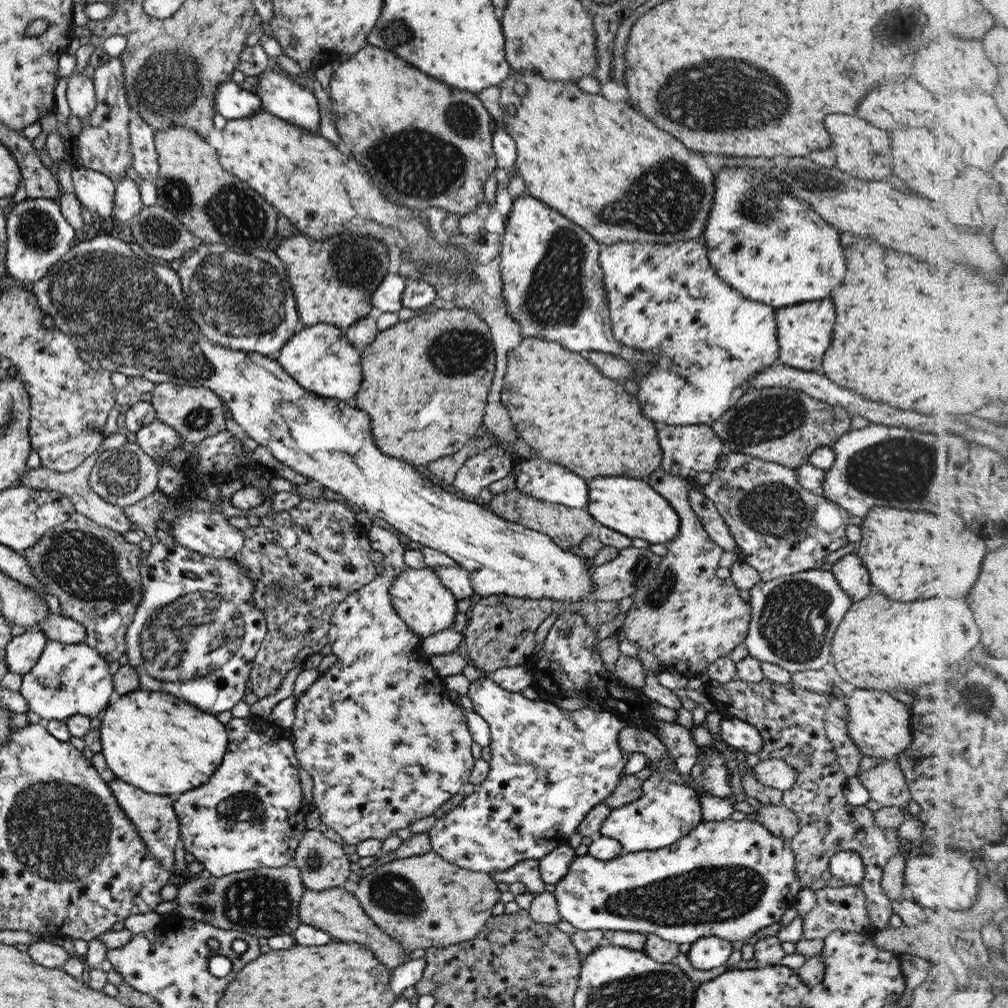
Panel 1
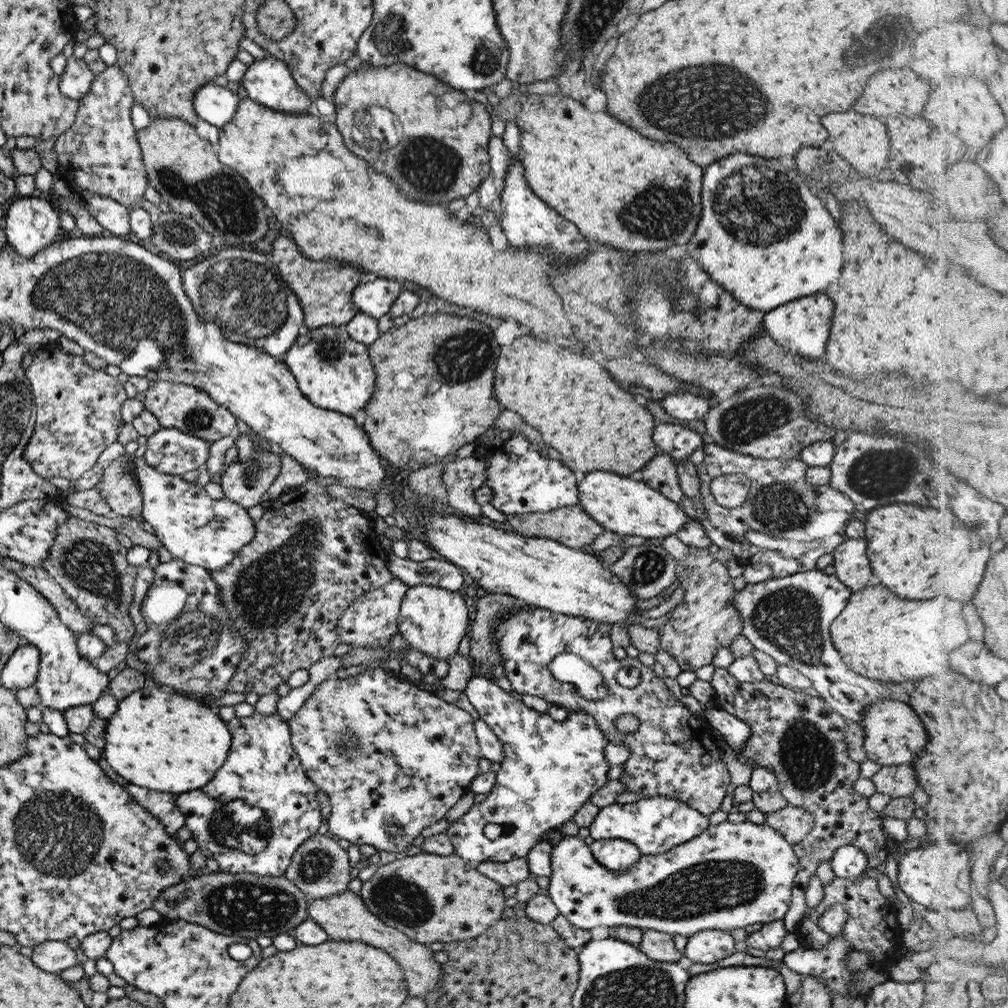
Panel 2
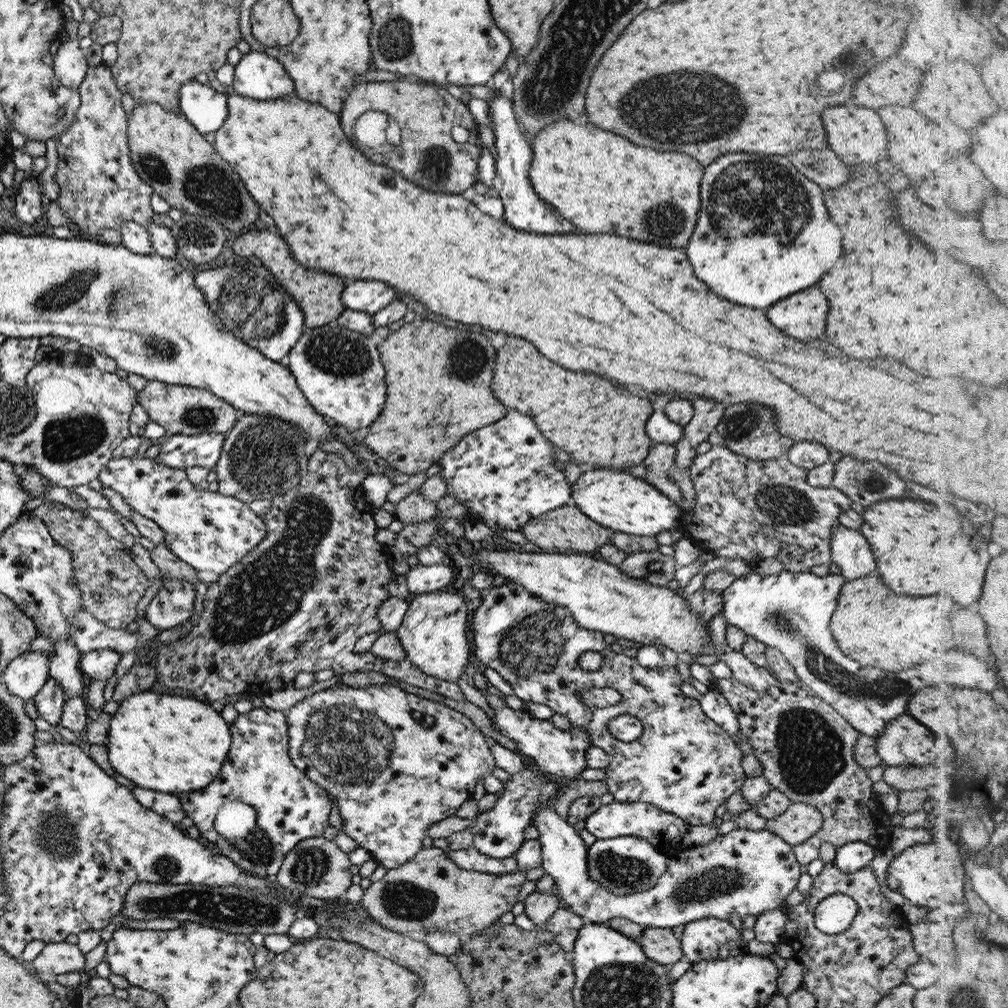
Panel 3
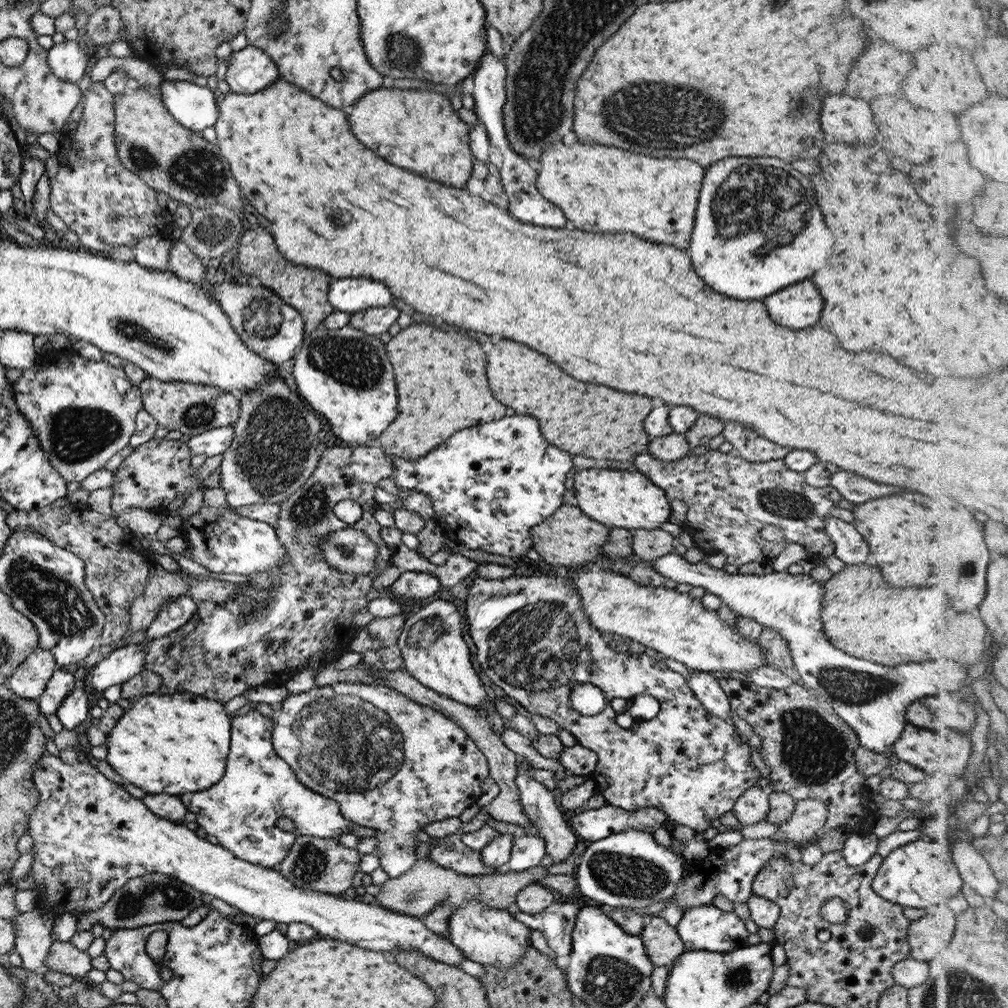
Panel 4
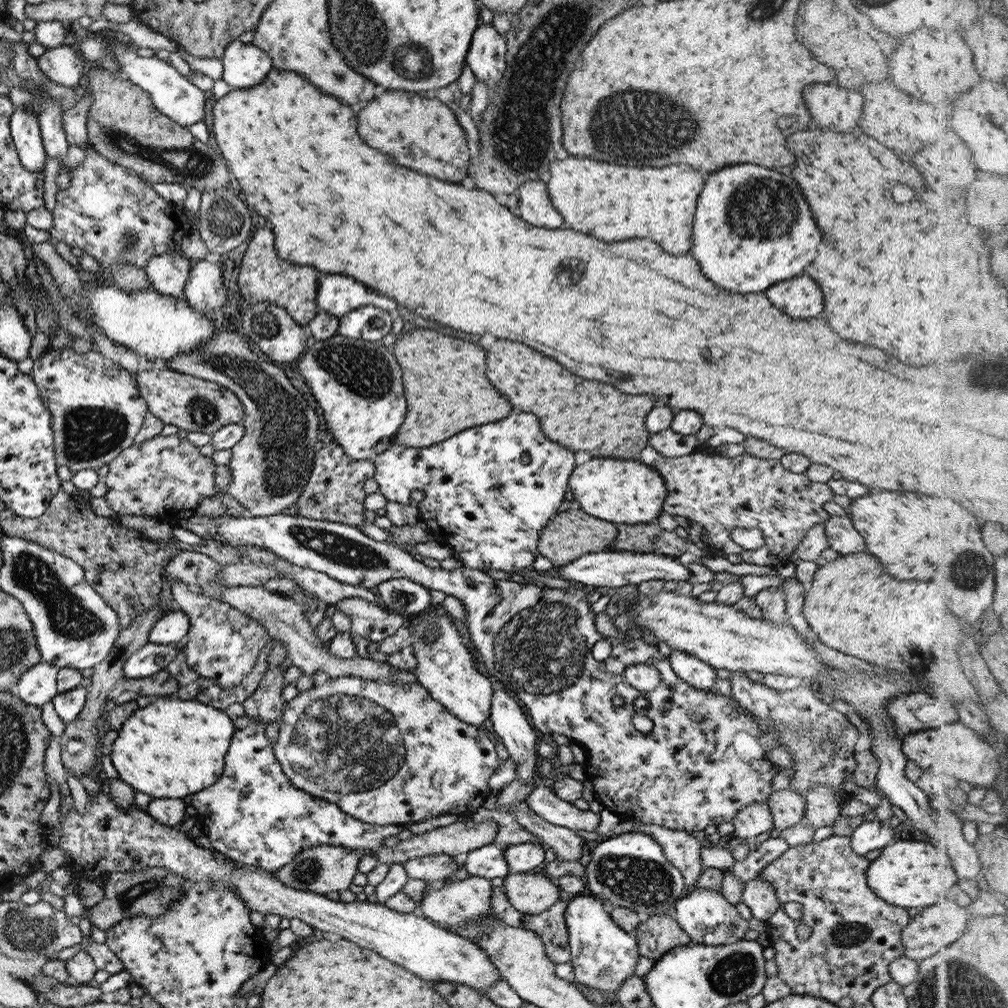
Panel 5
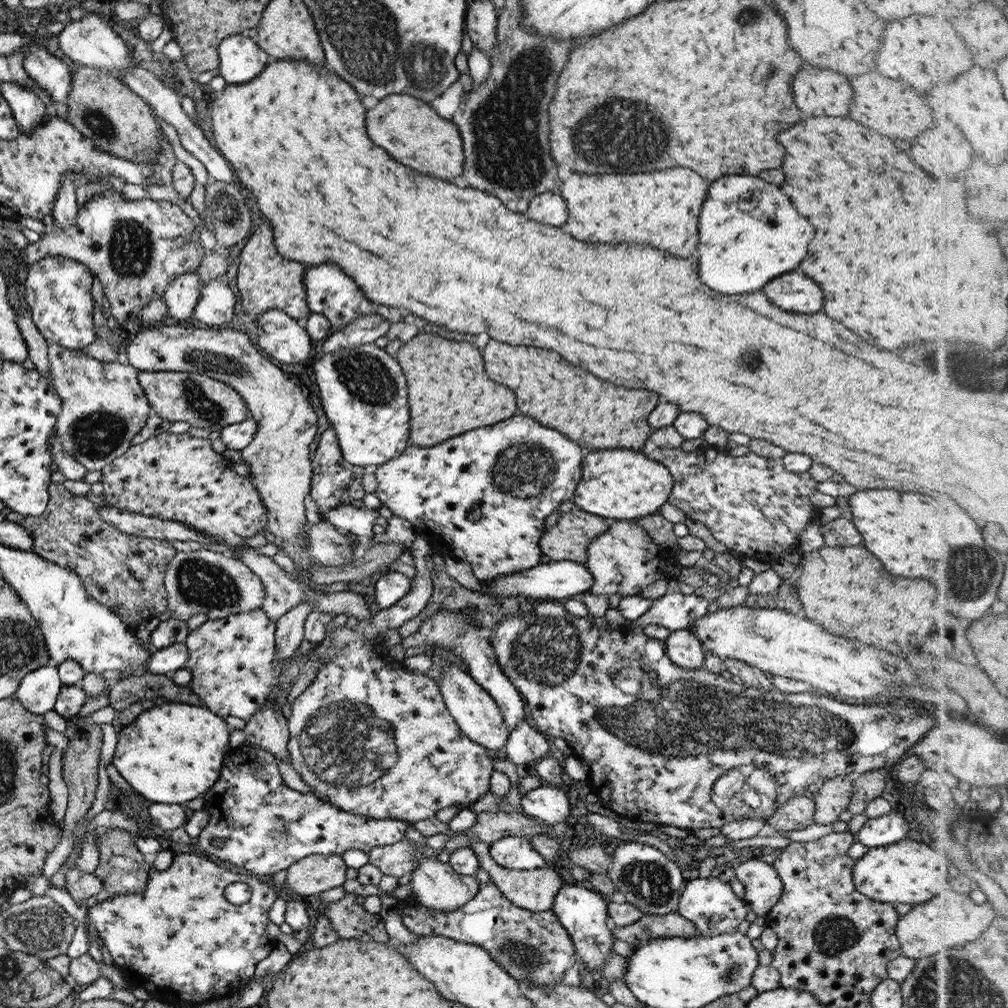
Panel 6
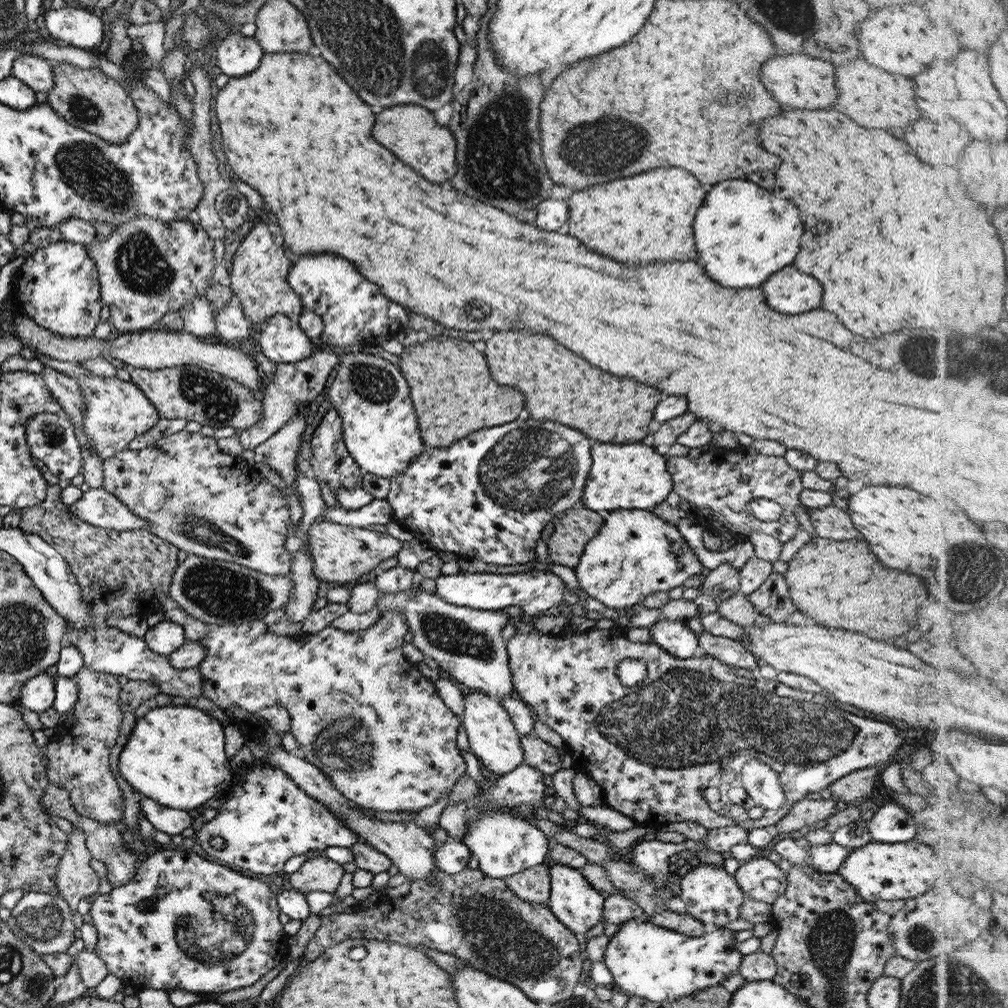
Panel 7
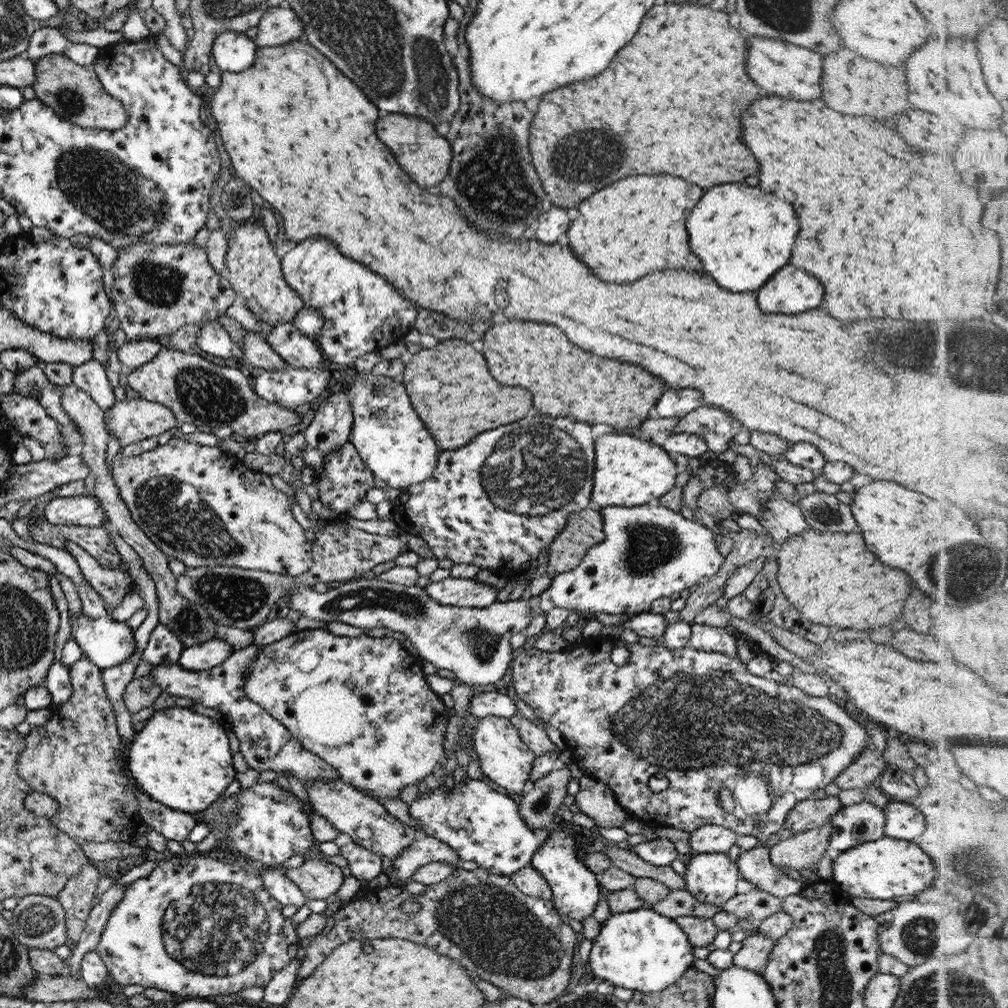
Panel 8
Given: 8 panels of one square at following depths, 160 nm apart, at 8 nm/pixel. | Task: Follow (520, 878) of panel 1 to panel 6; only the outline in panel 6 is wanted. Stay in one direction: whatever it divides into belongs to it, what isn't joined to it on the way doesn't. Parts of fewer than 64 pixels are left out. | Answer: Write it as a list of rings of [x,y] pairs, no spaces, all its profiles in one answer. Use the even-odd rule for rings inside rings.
[[[401,838],[393,844],[376,846],[367,852],[367,862],[376,866],[383,875],[399,879],[405,874],[410,875],[411,871],[418,868],[421,859],[425,857],[435,857],[438,851],[430,847],[416,846],[411,841]]]

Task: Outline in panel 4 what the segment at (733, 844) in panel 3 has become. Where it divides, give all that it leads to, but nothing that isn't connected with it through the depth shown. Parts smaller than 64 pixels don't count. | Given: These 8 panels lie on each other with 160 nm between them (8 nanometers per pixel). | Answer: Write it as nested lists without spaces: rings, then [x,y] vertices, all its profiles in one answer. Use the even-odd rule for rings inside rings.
[[[525,757],[517,758],[516,761],[516,775],[513,781],[517,785],[519,791],[519,802],[521,803],[523,812],[529,817],[529,820],[538,828],[538,836],[544,841],[546,855],[553,861],[552,864],[565,860],[571,856],[571,852],[580,840],[568,826],[568,823],[563,821],[561,812],[555,805],[553,799],[553,792],[549,792],[541,783],[538,783],[528,773],[530,770],[529,761]],[[775,837],[760,838],[759,840],[742,839],[737,845],[726,849],[713,847],[708,851],[705,858],[701,860],[690,859],[690,862],[685,862],[685,874],[680,878],[673,897],[641,908],[638,912],[648,919],[655,915],[659,916],[660,912],[669,904],[673,904],[674,907],[683,912],[686,908],[697,905],[711,905],[711,900],[716,895],[726,897],[731,902],[746,903],[753,894],[751,883],[758,870],[769,859],[782,859],[783,857],[785,857],[785,847],[775,843]]]

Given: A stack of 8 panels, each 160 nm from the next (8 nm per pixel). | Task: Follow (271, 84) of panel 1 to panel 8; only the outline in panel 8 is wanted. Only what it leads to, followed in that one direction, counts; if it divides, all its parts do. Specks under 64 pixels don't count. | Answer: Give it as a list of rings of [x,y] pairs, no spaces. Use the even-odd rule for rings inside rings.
[[[220,32],[213,39],[210,54],[219,70],[241,72],[253,62],[256,47],[244,32]]]

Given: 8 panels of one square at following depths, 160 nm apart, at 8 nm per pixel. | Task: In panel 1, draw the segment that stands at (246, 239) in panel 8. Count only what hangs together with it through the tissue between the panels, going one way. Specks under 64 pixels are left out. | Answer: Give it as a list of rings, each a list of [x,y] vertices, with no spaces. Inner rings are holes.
[[[352,232],[332,234],[323,242],[311,242],[305,236],[290,236],[275,245],[274,254],[285,266],[295,296],[298,320],[304,326],[325,323],[346,329],[356,320],[374,313],[368,296],[387,274],[389,263],[387,246],[380,240]]]

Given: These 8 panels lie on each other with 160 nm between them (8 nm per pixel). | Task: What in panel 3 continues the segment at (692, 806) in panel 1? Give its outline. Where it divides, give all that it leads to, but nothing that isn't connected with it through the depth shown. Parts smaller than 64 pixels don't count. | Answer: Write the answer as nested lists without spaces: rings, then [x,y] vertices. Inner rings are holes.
[[[641,801],[632,803],[612,803],[599,805],[599,808],[584,818],[584,829],[596,839],[617,838],[618,836],[636,836],[645,839],[661,851],[670,852],[679,847],[678,842],[689,830],[690,825],[678,816],[665,812],[652,804]]]

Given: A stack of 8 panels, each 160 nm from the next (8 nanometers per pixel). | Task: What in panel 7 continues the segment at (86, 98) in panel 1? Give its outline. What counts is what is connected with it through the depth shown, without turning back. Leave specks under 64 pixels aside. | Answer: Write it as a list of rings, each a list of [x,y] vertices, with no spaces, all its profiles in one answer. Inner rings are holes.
[[[32,54],[17,55],[13,59],[10,76],[26,84],[34,92],[49,92],[53,86],[52,62]]]

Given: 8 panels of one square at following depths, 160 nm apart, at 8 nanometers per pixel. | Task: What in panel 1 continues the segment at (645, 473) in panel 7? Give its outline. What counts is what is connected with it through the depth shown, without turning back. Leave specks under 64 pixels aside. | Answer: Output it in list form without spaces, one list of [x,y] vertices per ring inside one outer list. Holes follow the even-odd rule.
[[[599,476],[589,480],[586,508],[599,525],[627,538],[643,538],[649,544],[667,544],[678,531],[680,520],[671,505],[645,482],[625,476]]]

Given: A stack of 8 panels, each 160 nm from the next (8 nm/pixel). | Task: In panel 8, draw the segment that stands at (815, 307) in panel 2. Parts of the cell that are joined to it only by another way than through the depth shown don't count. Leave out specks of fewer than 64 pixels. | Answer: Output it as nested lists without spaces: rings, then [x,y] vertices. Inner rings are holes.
[[[783,266],[755,292],[757,304],[766,314],[797,314],[811,310],[821,304],[821,294],[821,284],[793,266]]]

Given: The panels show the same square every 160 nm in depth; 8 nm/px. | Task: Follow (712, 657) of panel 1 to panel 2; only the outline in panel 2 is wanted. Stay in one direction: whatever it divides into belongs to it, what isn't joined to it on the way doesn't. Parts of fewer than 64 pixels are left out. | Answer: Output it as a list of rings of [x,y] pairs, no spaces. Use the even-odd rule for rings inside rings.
[[[663,451],[657,452],[645,466],[641,468],[641,482],[655,488],[666,499],[680,506],[682,490],[676,475],[675,461]],[[687,547],[687,554],[677,562],[677,571],[681,565],[689,570],[687,579],[680,584],[685,588],[682,600],[669,612],[662,628],[653,628],[657,632],[660,650],[675,658],[681,672],[693,672],[710,665],[717,648],[730,647],[742,630],[741,617],[733,604],[733,579],[724,573],[720,562],[713,560],[707,548]]]

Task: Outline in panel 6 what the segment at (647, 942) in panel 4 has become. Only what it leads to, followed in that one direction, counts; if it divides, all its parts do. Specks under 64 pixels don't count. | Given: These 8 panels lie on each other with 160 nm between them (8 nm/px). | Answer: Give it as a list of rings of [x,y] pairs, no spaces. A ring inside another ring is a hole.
[[[676,912],[664,915],[642,915],[627,926],[611,926],[615,939],[623,940],[633,946],[659,937],[693,937],[697,932],[693,923]]]

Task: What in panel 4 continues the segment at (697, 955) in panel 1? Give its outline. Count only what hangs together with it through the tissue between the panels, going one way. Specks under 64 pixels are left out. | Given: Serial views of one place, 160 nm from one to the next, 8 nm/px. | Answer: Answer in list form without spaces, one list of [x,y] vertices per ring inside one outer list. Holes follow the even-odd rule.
[[[711,904],[686,908],[675,927],[685,951],[729,952],[746,945],[749,933],[743,924],[733,911],[721,911]]]

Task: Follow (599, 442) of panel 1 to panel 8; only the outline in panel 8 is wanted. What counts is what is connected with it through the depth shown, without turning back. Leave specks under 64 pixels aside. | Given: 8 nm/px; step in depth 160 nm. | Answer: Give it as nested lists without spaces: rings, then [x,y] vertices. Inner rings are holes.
[[[507,320],[495,324],[485,332],[483,350],[481,350],[489,374],[499,384],[513,384],[525,388],[533,396],[533,406],[547,416],[571,416],[575,420],[585,420],[591,424],[607,424],[617,430],[617,433],[637,435],[640,424],[651,415],[652,406],[660,398],[663,382],[657,376],[641,370],[635,364],[625,364],[619,360],[599,358],[591,352],[585,352],[571,344],[565,334],[551,326],[539,322],[523,322],[523,320]]]

